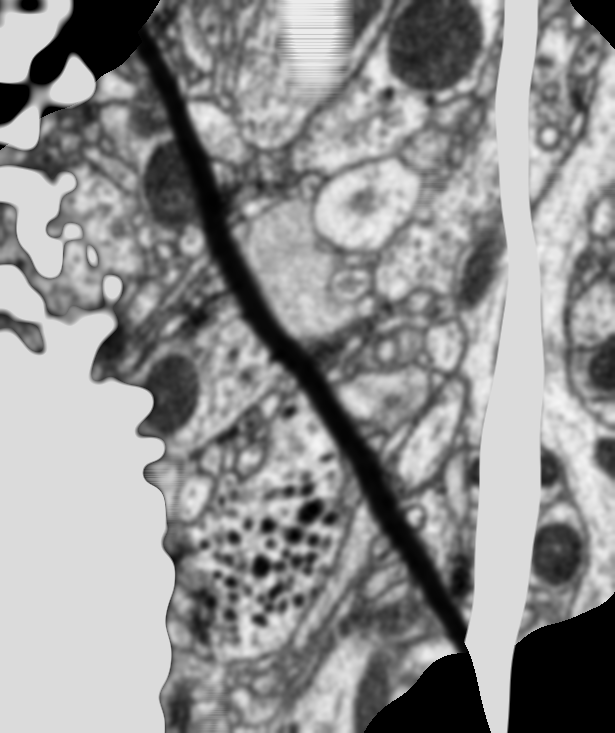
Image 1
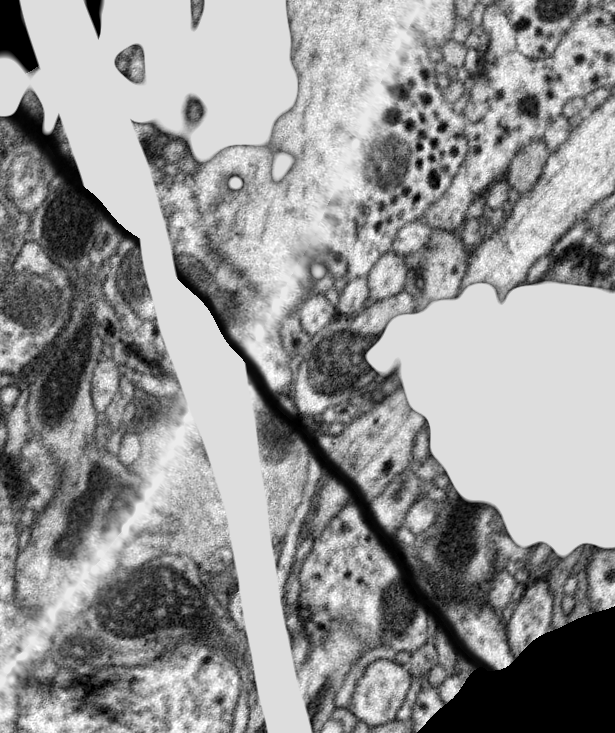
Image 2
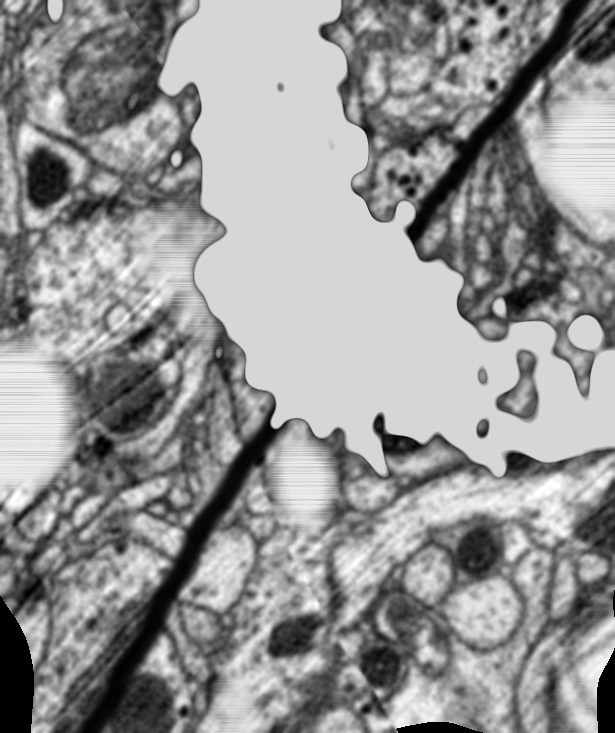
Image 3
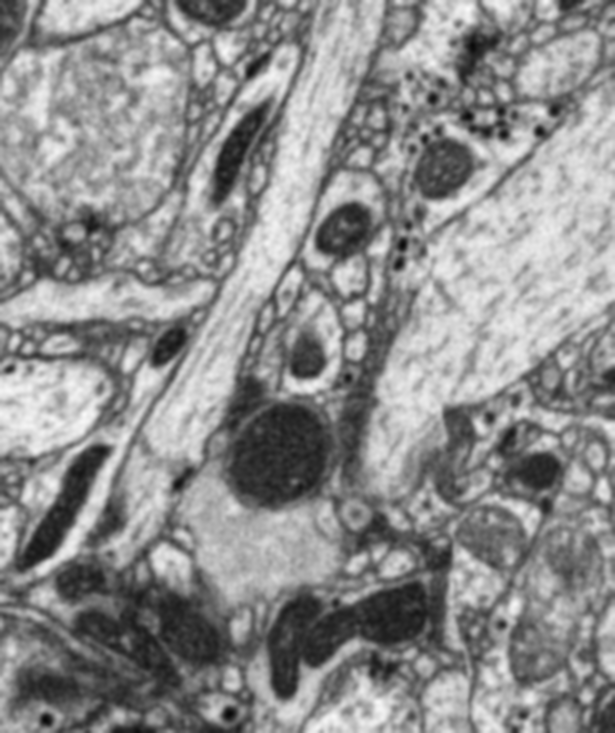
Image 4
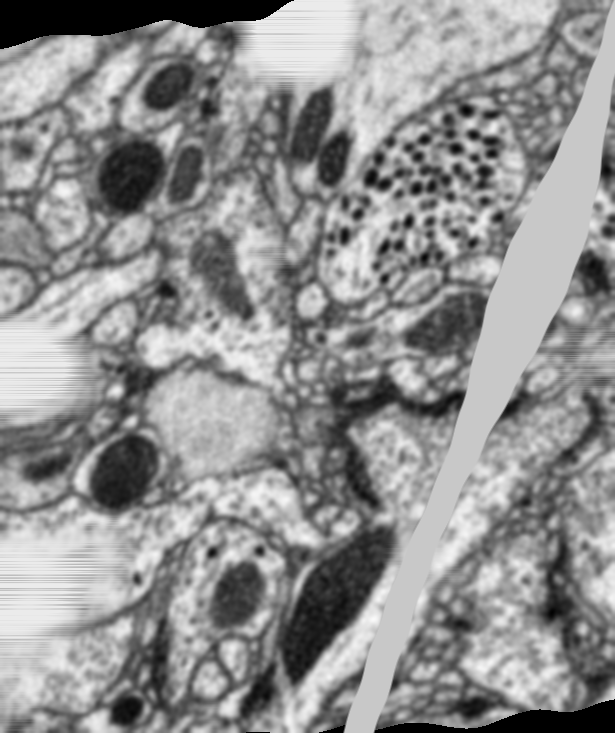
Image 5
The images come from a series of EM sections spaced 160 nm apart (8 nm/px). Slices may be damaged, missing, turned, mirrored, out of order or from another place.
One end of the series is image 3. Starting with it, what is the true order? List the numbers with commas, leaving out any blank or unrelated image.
3, 1, 5, 2, 4

